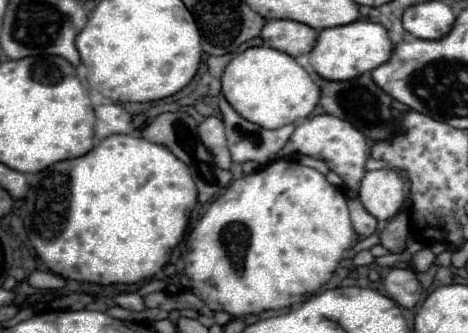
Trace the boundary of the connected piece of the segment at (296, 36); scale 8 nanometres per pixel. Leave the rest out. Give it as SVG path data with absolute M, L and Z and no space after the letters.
M279 19L279 21L269 21L263 27L261 37L269 47L275 47L279 51L297 57L313 49L313 41L317 41L317 31L297 21Z

